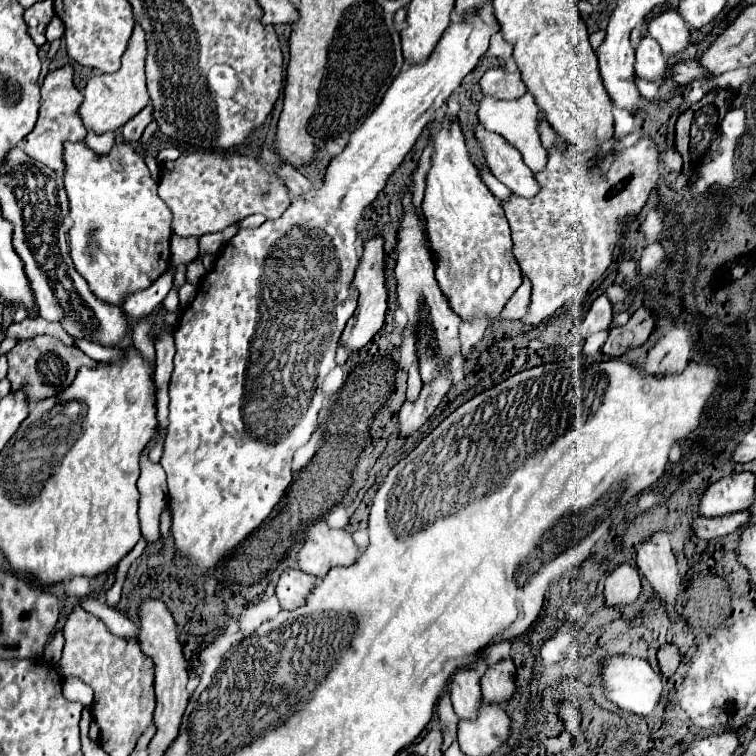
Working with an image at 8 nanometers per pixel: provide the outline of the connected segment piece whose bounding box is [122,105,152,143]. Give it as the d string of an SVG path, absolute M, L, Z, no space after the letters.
M146 105L136 117L132 117L124 127L122 127L122 137L126 143L134 143L140 139L142 131L146 125L152 121L152 105Z

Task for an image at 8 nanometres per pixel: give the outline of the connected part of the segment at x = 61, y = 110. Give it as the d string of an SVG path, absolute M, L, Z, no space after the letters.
M62 65L54 71L50 71L42 83L42 99L40 99L40 117L36 121L36 127L24 137L22 149L36 161L48 165L56 173L64 173L66 163L64 163L64 143L72 141L84 141L86 139L86 129L78 117L78 107L82 105L82 93L74 87L72 83L74 77L74 67L72 65Z

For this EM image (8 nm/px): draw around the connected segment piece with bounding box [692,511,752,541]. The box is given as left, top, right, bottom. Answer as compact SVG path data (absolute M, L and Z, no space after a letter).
M738 511L732 515L722 515L722 517L698 517L694 521L694 533L706 541L718 539L724 535L734 533L736 529L748 525L752 519L750 511Z

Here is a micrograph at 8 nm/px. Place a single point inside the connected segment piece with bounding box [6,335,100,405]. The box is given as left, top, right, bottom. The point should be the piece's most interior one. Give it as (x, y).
(43, 367)

